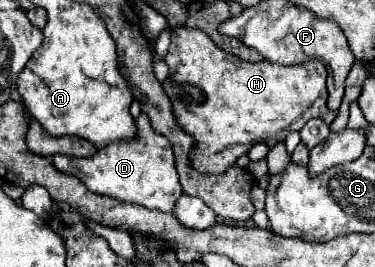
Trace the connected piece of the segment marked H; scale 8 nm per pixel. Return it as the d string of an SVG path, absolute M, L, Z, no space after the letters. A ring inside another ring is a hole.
M185 26L171 30L169 52L177 52L179 66L175 74L169 76L165 86L169 90L169 96L177 104L185 104L177 106L175 114L179 116L179 124L183 124L183 130L195 136L195 164L203 164L205 172L225 172L229 166L235 164L239 156L247 154L253 144L263 142L271 148L281 140L281 134L285 130L301 130L309 118L321 118L325 124L331 124L335 120L335 112L329 112L327 108L327 68L321 60L309 60L307 64L295 66L279 66L267 60L251 64L221 50L199 28Z

